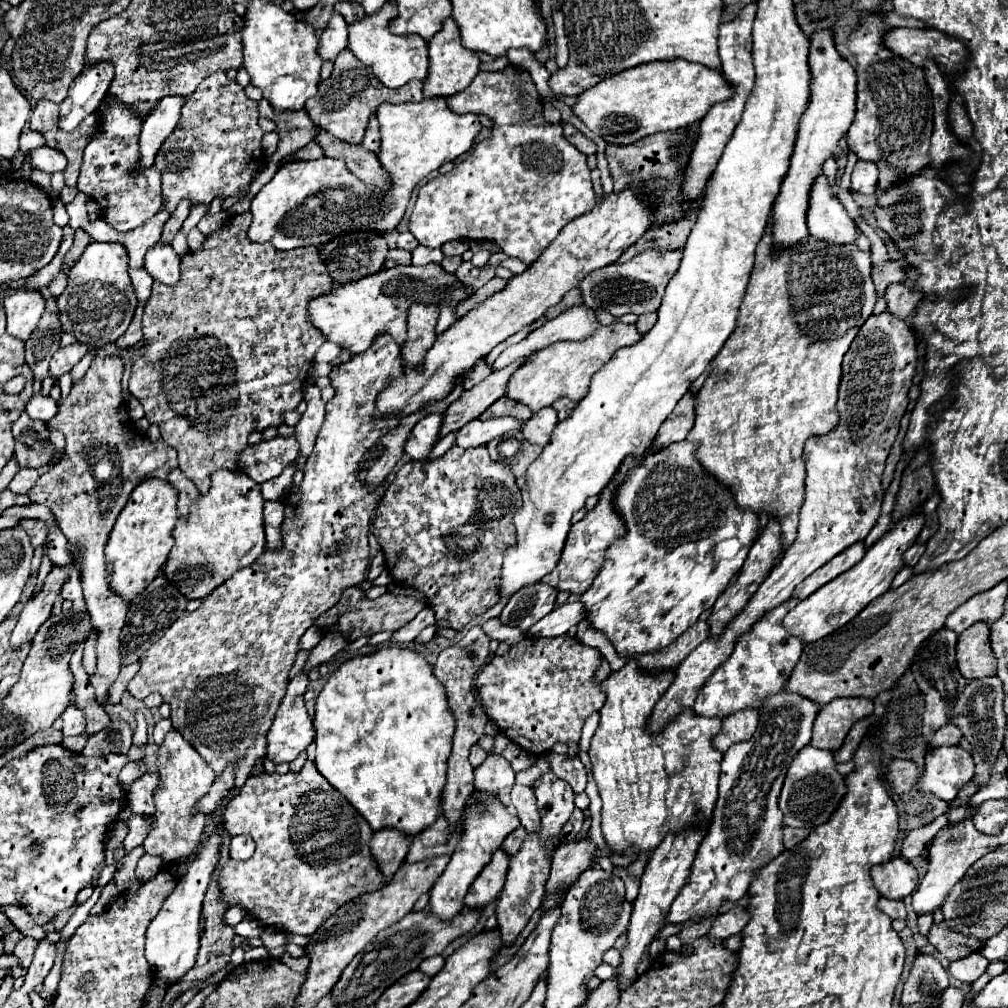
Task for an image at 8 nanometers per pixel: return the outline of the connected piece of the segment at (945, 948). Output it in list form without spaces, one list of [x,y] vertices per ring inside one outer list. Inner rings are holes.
[[[941,922],[941,924],[933,924],[931,930],[929,930],[929,936],[927,940],[951,962],[955,960],[961,960],[961,958],[967,958],[969,954],[973,952],[979,952],[983,948],[985,942],[977,940],[977,938],[971,938],[971,936],[963,936],[955,930],[949,928],[947,922]]]

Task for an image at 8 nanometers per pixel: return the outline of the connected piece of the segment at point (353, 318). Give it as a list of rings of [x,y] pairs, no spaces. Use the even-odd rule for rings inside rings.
[[[427,264],[427,266],[421,266],[421,268],[417,268],[417,266],[395,266],[395,268],[383,268],[373,276],[365,276],[361,280],[337,286],[329,294],[313,298],[309,302],[309,320],[317,330],[323,332],[323,336],[329,342],[335,342],[339,348],[349,350],[351,354],[359,354],[359,352],[365,352],[381,332],[391,334],[393,340],[399,346],[403,346],[403,342],[407,338],[407,310],[413,304],[413,300],[415,302],[437,302],[437,304],[447,302],[451,306],[457,306],[461,300],[465,300],[469,296],[471,296],[471,290],[465,288],[453,274],[447,274],[439,264]]]

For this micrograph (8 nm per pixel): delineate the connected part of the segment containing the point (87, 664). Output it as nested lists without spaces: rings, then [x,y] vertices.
[[[93,632],[91,638],[87,640],[85,644],[85,658],[83,658],[83,668],[93,674],[95,672],[95,664],[97,664],[97,658],[95,658],[95,640],[97,640],[97,634]]]

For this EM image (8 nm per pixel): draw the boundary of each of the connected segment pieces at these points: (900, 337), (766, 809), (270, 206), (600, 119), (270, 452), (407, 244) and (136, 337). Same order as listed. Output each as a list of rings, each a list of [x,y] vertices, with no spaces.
[[[891,312],[871,316],[859,330],[843,358],[843,378],[839,388],[839,424],[823,436],[809,438],[805,444],[805,502],[799,512],[799,530],[795,542],[785,550],[781,562],[753,594],[741,616],[737,616],[721,638],[705,640],[677,668],[675,680],[657,702],[649,716],[649,732],[659,734],[677,714],[691,708],[697,690],[721,666],[735,646],[735,638],[745,634],[765,612],[781,606],[793,588],[837,556],[847,546],[865,540],[881,514],[883,488],[881,474],[889,448],[899,432],[899,422],[909,404],[909,388],[917,374],[917,338],[913,326],[895,318]]]
[[[781,690],[781,692],[765,698],[763,706],[759,708],[759,726],[757,726],[757,732],[753,734],[753,738],[747,742],[737,742],[725,752],[723,762],[721,762],[719,798],[717,798],[717,804],[713,810],[713,820],[711,820],[709,832],[697,852],[697,858],[695,858],[695,864],[691,870],[691,878],[685,884],[685,888],[681,890],[681,894],[675,898],[675,902],[671,904],[671,910],[669,910],[663,926],[683,924],[697,914],[705,914],[705,918],[713,918],[719,912],[719,906],[723,902],[727,902],[727,900],[737,902],[747,894],[753,874],[761,866],[767,864],[767,856],[763,854],[765,850],[769,850],[769,862],[783,852],[783,814],[781,814],[777,802],[779,802],[781,786],[783,786],[787,768],[789,768],[793,756],[811,742],[811,728],[813,728],[819,708],[821,706],[817,702],[803,698],[801,694]]]
[[[445,98],[407,102],[405,106],[385,102],[377,108],[377,120],[381,132],[377,160],[385,166],[389,178],[381,190],[365,186],[343,160],[289,162],[253,198],[249,238],[253,242],[271,242],[277,250],[293,250],[299,246],[323,246],[349,232],[387,234],[399,226],[413,188],[441,164],[463,156],[481,130],[477,116],[451,114]]]
[[[661,60],[605,78],[605,82],[585,90],[571,110],[605,142],[633,144],[655,132],[673,132],[697,124],[715,102],[723,102],[731,98],[731,94],[733,88],[717,70],[685,60]]]
[[[275,436],[261,440],[257,446],[247,446],[237,456],[237,466],[257,484],[277,478],[289,464],[297,460],[299,442],[295,436]]]
[[[401,232],[399,240],[397,240],[397,248],[405,248],[405,250],[415,250],[419,246],[419,242],[413,238],[411,232]]]
[[[139,304],[139,308],[135,310],[135,316],[133,316],[129,328],[127,328],[127,332],[115,342],[117,348],[131,348],[131,346],[135,346],[135,344],[141,342],[141,338],[143,338],[143,332],[141,332],[141,328],[143,328],[143,326],[141,326],[143,308],[145,308],[145,304]]]

